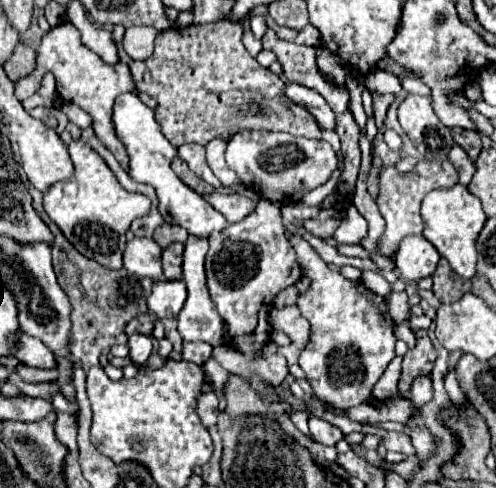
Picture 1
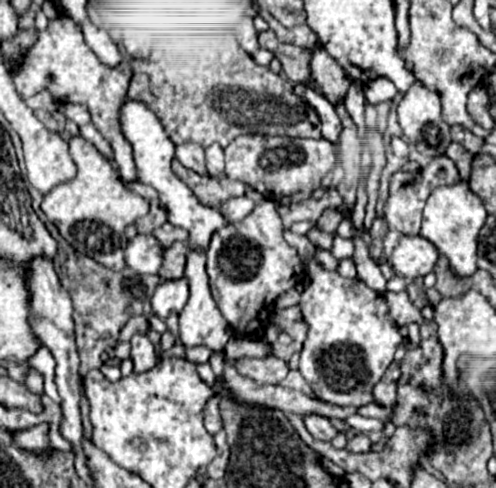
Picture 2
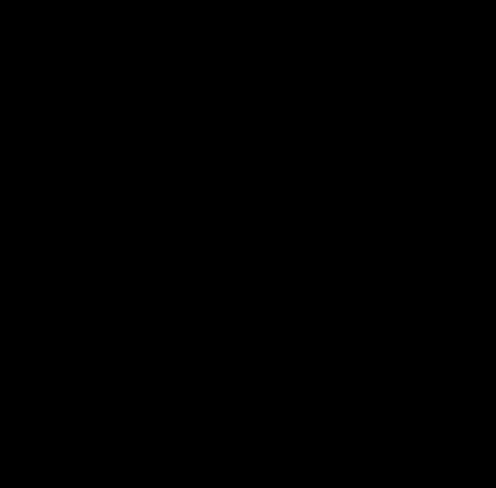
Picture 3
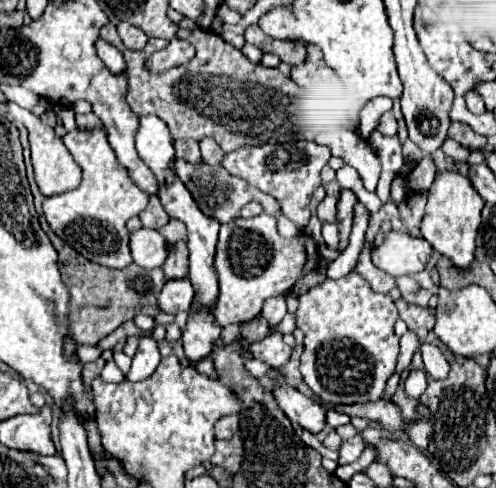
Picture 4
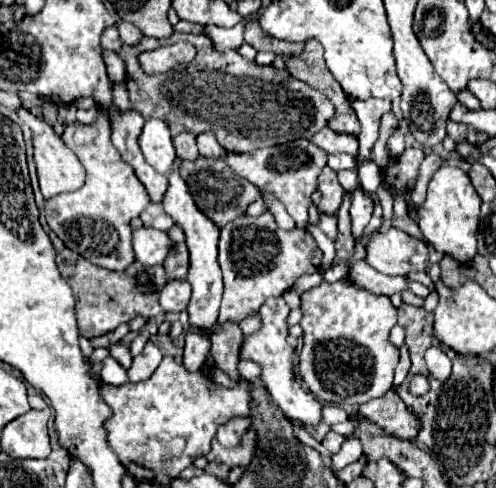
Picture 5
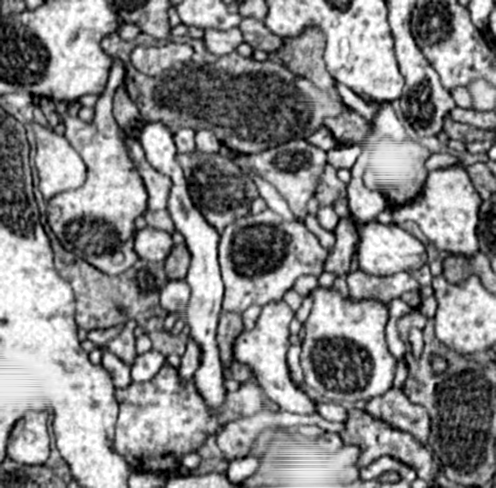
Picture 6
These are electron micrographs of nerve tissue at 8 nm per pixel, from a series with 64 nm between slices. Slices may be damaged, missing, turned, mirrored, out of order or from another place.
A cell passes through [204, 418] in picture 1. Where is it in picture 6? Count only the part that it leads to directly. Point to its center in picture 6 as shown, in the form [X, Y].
[237, 439]

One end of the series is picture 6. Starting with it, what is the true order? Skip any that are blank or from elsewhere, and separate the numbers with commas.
6, 5, 4, 2, 1

